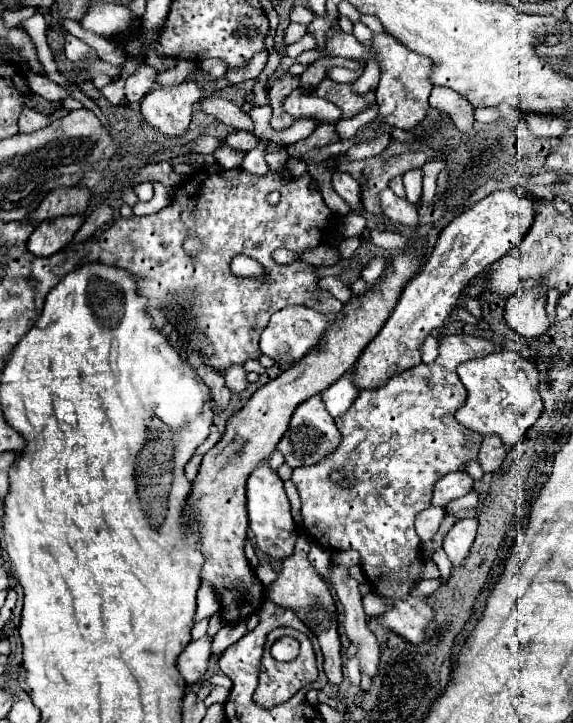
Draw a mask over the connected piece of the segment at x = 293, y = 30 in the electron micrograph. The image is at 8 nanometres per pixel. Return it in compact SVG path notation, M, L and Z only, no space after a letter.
M289 24L287 30L285 30L285 44L293 44L293 42L299 42L303 36L307 34L307 26L305 24Z

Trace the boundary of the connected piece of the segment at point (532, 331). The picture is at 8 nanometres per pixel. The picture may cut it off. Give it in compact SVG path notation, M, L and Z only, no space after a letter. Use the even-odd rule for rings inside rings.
M537 290L517 292L507 302L505 320L525 338L539 338L549 328L549 318L545 312L547 296Z

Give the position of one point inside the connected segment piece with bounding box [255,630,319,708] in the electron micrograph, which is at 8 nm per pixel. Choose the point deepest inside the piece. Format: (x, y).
(279, 681)

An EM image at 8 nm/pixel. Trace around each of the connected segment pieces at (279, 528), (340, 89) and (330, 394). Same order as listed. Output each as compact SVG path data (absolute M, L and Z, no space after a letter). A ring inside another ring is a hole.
M263 460L247 480L247 510L249 510L249 528L255 534L257 548L273 560L291 558L295 548L295 538L299 534L295 530L295 522L291 516L291 506L289 506L283 482L269 468L267 460Z
M323 78L311 94L325 98L325 100L333 102L335 106L339 106L343 120L353 118L359 112L367 110L371 104L375 104L373 90L367 94L357 94L357 92L353 92L351 84L337 84L331 78Z
M353 370L343 374L337 382L333 382L327 390L323 390L323 402L327 412L337 418L353 404L360 390L353 386Z

